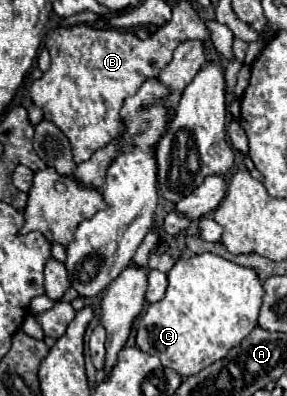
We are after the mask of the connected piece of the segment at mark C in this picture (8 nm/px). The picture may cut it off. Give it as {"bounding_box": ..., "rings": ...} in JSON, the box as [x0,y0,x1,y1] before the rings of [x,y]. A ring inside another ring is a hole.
{"bounding_box":[136,253,262,377],"rings":[[[202,253],[188,259],[178,259],[168,273],[168,289],[164,299],[150,303],[148,311],[138,321],[136,347],[150,355],[156,355],[164,367],[176,371],[180,377],[196,375],[212,363],[224,359],[230,349],[238,347],[242,339],[258,325],[258,311],[262,305],[262,283],[254,269],[230,263],[214,253]]]}

